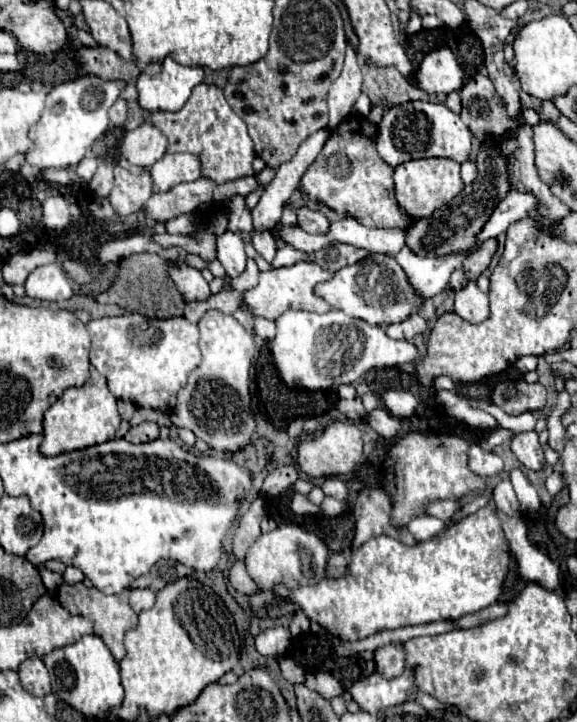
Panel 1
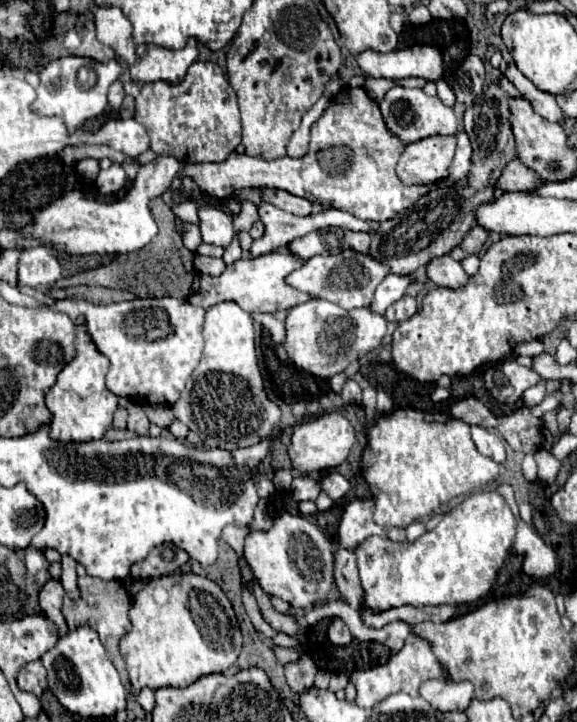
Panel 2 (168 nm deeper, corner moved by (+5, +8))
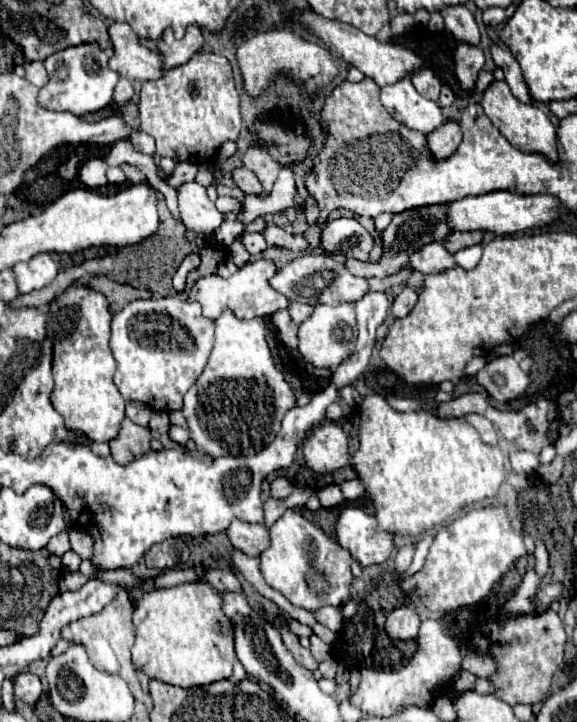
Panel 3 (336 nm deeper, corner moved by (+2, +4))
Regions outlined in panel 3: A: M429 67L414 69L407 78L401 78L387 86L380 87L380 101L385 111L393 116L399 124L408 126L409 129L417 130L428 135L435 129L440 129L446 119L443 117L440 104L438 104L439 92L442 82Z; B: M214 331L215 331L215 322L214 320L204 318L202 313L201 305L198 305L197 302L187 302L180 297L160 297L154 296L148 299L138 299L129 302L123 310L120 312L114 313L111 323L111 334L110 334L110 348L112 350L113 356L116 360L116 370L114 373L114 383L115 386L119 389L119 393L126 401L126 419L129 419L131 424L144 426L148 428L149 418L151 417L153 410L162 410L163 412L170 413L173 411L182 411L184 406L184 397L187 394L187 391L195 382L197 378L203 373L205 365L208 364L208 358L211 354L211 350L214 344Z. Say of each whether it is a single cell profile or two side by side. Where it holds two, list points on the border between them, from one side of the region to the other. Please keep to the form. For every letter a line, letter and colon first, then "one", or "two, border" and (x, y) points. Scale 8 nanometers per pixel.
A: two, border (409, 76), (412, 85), (424, 97), (437, 102)
B: two, border (126, 402), (130, 400), (141, 401), (152, 410)

